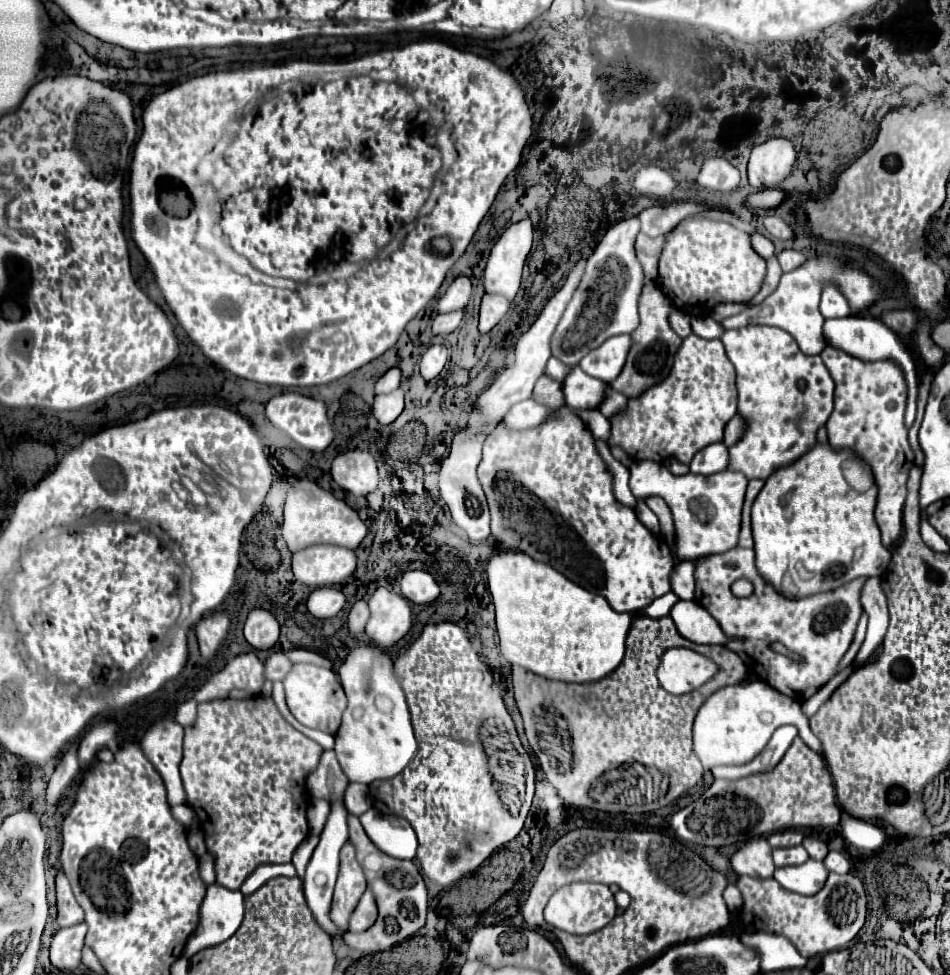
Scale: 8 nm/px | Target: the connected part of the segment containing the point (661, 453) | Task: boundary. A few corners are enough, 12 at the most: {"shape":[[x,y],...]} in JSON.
{"shape":[[682,340],[670,374],[610,418],[634,460],[690,464],[736,414],[720,340]]}

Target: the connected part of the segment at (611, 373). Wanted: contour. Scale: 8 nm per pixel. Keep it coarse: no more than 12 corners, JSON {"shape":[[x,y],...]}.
{"shape":[[628,334],[612,336],[580,360],[592,378],[612,382],[630,350]]}

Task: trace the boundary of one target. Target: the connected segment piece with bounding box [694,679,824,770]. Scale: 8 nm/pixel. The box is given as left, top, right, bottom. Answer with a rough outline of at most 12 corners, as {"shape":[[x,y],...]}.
{"shape":[[756,680],[716,690],[694,720],[706,770],[744,764],[794,724],[824,756],[801,703]]}

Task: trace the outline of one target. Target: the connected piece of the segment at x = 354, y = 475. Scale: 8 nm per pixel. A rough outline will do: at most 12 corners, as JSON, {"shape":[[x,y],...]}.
{"shape":[[348,450],[332,462],[332,478],[354,496],[378,486],[376,460]]}

